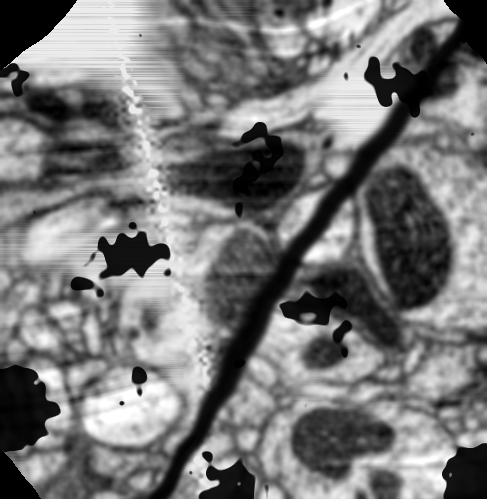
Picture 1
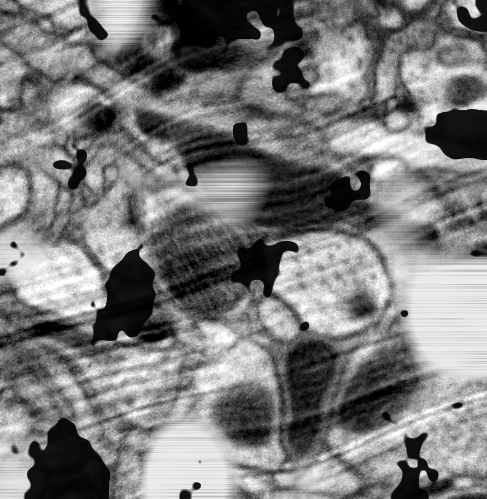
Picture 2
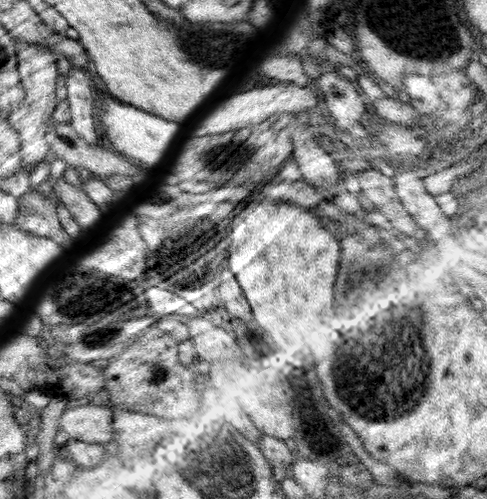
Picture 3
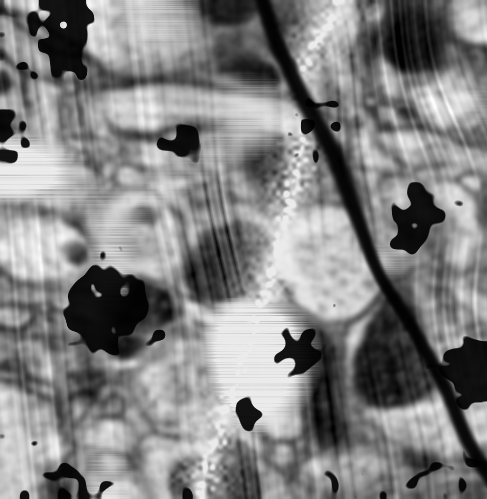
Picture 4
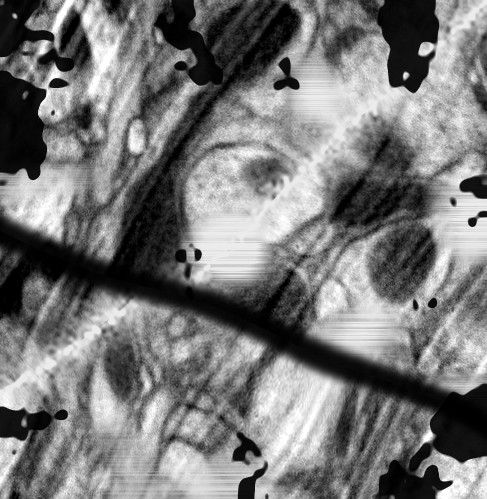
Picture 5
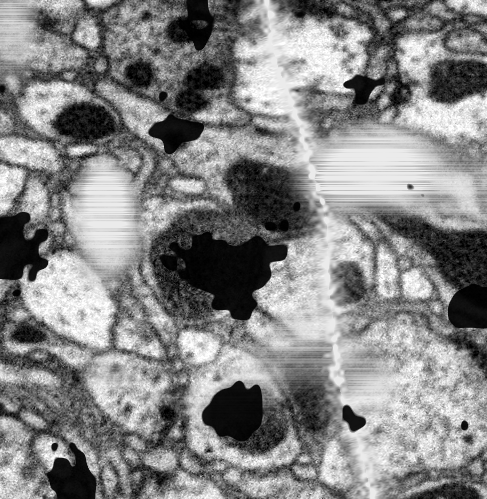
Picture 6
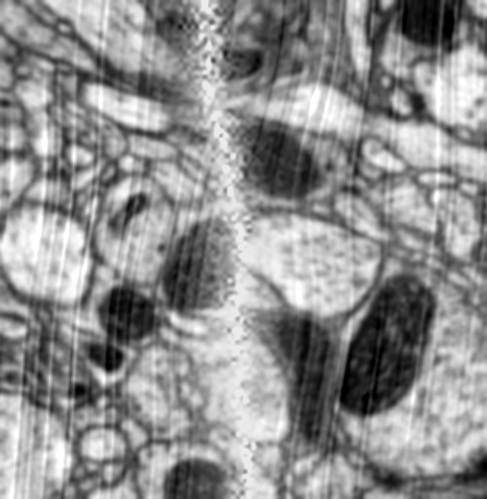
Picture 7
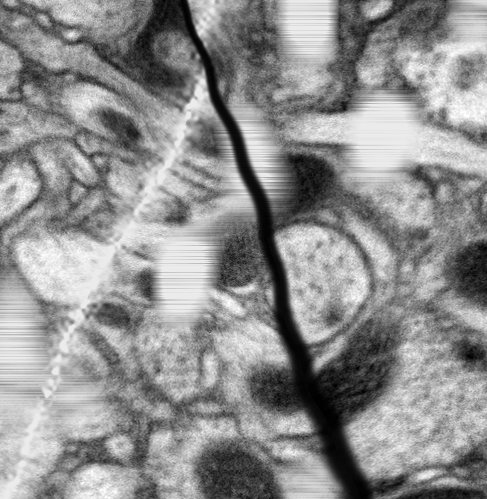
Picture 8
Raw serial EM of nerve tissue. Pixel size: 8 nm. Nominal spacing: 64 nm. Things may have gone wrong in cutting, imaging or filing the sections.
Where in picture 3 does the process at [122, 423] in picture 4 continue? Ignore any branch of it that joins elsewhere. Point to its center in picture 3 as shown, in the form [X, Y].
[89, 423]

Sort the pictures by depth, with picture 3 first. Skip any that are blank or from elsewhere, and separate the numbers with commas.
3, 4, 7, 1, 8, 2, 5, 6

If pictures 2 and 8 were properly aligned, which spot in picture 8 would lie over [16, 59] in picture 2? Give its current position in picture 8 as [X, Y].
[13, 53]

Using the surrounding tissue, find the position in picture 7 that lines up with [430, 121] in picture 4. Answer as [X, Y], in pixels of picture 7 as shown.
[438, 112]

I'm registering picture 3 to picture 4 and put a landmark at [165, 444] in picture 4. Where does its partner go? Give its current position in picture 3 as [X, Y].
[141, 423]

